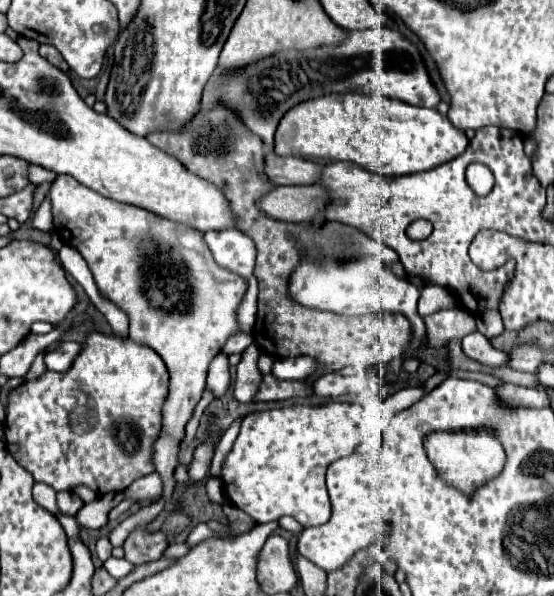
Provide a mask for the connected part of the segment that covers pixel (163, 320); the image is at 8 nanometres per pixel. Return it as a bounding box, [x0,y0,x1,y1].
[50,176,248,504]

